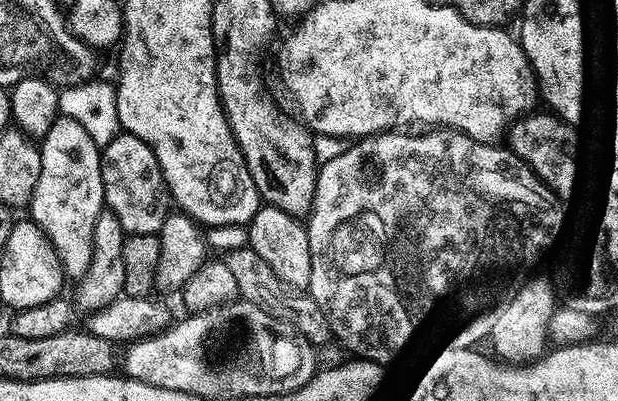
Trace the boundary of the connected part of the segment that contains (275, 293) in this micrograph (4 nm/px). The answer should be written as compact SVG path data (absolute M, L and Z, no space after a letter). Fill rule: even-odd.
M248 247L233 249L229 254L224 254L223 260L229 273L235 279L240 300L250 301L252 305L262 309L268 317L273 318L274 322L293 321L295 327L293 329L314 346L323 344L327 339L330 340L329 324L323 311L319 311L315 299L309 296L304 288L296 289L292 285L294 283L292 280L275 275L259 259L259 255L255 255L253 249Z

